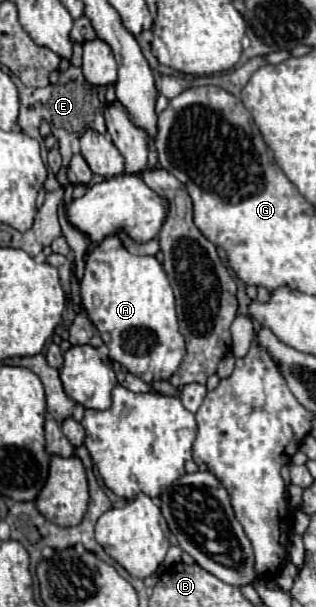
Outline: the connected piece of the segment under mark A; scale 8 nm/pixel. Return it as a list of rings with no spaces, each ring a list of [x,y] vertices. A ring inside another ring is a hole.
[[[117,236],[105,238],[87,258],[81,296],[87,318],[99,330],[111,360],[143,382],[167,380],[177,372],[185,356],[185,340],[179,332],[171,284],[155,256],[133,256]]]

